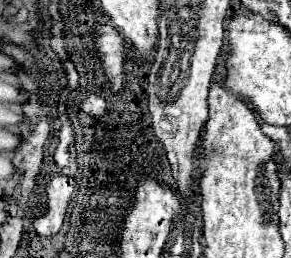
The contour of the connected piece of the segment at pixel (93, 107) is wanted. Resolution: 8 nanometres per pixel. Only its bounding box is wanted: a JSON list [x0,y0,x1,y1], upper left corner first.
[77,94,107,116]

